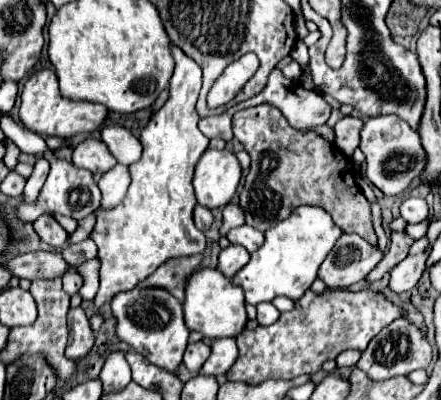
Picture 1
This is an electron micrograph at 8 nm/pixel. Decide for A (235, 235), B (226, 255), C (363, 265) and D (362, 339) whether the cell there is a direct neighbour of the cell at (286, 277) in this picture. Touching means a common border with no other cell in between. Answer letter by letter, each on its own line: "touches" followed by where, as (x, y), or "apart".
A: touches (261, 245)
B: touches (241, 267)
C: touches (328, 254)
D: touches (301, 295)

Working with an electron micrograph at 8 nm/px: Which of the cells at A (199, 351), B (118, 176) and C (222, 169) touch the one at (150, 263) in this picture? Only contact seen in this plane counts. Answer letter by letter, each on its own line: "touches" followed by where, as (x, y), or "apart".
A: apart
B: touches (125, 193)
C: touches (193, 177)

